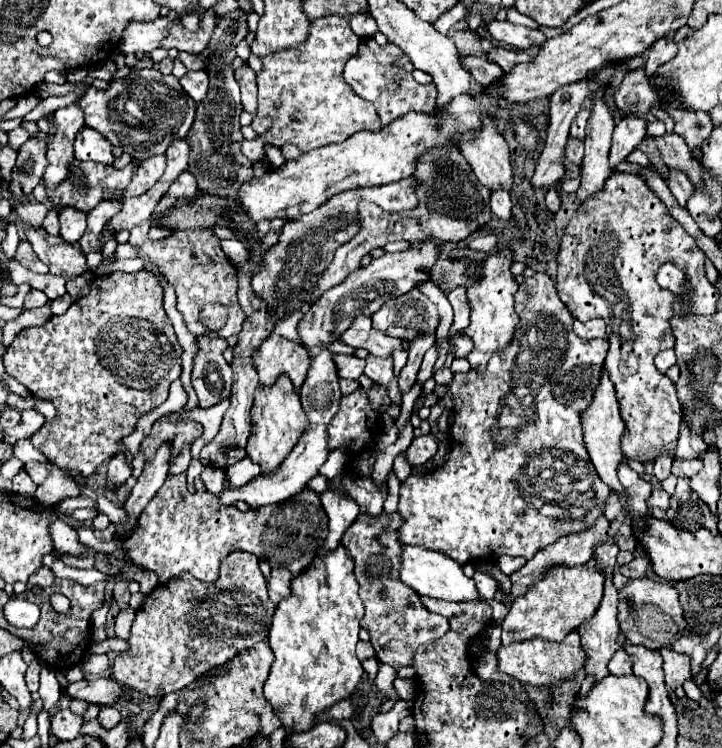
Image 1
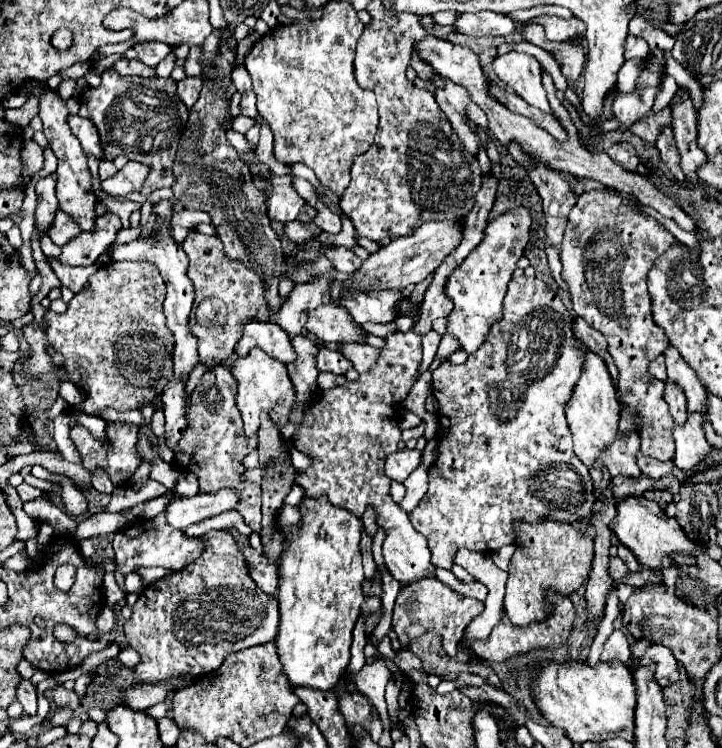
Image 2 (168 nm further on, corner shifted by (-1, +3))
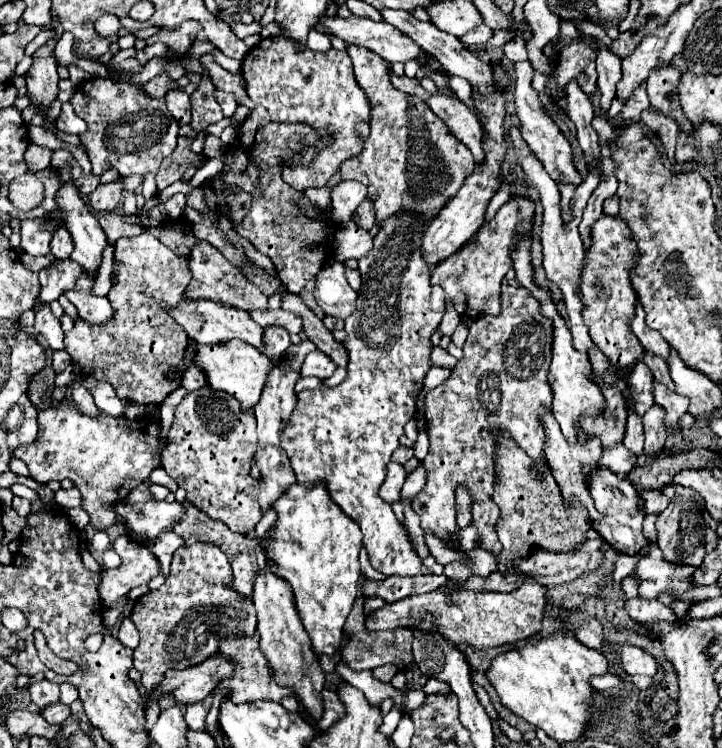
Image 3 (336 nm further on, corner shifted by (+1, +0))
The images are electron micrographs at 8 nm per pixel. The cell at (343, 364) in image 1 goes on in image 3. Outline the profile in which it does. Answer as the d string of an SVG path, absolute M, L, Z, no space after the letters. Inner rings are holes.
M314 350L306 356L302 364L302 376L316 376L316 378L330 378L332 372L336 370L336 364L322 352Z

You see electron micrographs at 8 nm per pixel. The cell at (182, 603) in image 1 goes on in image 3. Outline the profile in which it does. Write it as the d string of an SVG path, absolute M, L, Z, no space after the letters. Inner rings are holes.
M212 544L182 546L174 552L166 582L136 600L132 622L140 632L140 644L134 650L134 668L142 674L146 688L146 732L152 730L160 712L158 702L150 702L150 692L164 680L166 670L200 664L206 656L218 652L222 638L256 630L254 604L230 588L230 576L230 564L220 548L212 548Z

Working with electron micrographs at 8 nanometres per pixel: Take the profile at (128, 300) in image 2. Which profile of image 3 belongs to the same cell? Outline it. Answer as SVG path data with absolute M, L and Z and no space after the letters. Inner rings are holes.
M142 232L136 238L120 238L114 258L118 276L108 294L114 318L104 328L78 318L74 328L66 332L66 352L72 360L80 362L82 376L94 376L96 380L112 384L118 398L138 404L162 404L164 398L180 386L178 372L184 372L188 336L162 312L160 302L178 304L184 296L192 278L188 258L170 252L170 248L154 240L150 232ZM172 372L174 380L168 378Z

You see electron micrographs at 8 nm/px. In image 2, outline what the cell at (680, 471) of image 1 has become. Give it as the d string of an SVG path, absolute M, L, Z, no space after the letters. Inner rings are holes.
M638 453L638 467L642 469L642 473L654 477L654 479L660 479L664 475L672 475L674 471L674 461L656 461L656 459L648 459L644 457L642 453Z

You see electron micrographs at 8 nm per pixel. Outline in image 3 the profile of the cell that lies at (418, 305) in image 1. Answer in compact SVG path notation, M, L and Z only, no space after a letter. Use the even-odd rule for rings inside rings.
M328 262L316 276L314 296L324 314L344 320L346 316L350 316L350 312L354 312L358 292L348 286L344 276L344 264Z

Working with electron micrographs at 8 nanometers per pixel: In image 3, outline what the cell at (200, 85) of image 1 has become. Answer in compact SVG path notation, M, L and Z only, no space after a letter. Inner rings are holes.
M172 90L164 96L166 108L172 114L172 118L178 124L188 124L190 122L190 96L184 90Z

